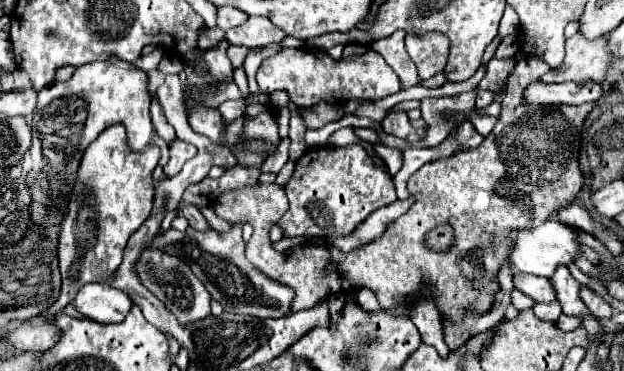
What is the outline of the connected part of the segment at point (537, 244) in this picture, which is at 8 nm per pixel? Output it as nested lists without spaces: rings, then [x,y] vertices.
[[[547,220],[545,224],[535,226],[535,228],[515,230],[509,234],[509,238],[511,238],[509,262],[521,274],[535,274],[535,276],[549,278],[555,272],[555,266],[569,264],[579,254],[579,240],[577,240],[575,228],[559,220]]]

